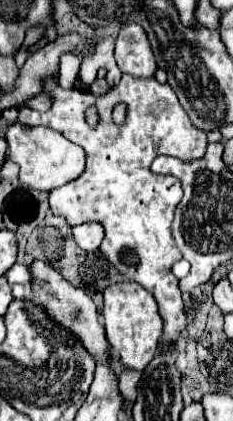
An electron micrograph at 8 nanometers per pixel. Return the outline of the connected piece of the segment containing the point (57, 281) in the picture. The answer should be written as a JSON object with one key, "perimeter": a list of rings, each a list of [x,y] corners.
{"perimeter":[[[33,259],[33,263],[29,265],[31,269],[31,301],[33,305],[39,305],[45,315],[49,315],[49,319],[53,319],[53,323],[57,323],[59,327],[65,327],[67,331],[73,331],[73,335],[77,335],[77,339],[81,339],[81,343],[85,343],[85,349],[89,351],[89,355],[93,355],[95,363],[111,363],[111,347],[105,339],[105,331],[99,323],[99,315],[97,315],[97,307],[93,303],[93,299],[73,287],[69,281],[63,279],[63,275],[49,263],[41,261],[41,259]]]}

